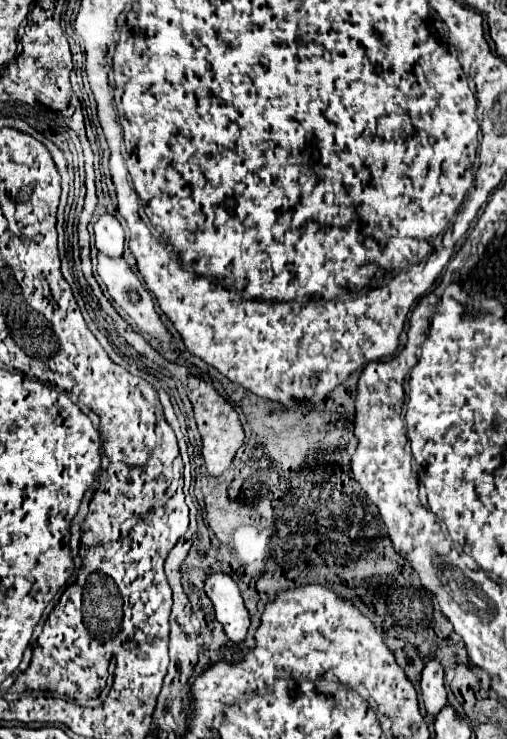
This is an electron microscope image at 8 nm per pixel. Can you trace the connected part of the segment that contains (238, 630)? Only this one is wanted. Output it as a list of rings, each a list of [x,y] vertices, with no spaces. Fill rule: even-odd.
[[[215,572],[207,576],[205,592],[213,602],[217,622],[223,626],[227,638],[235,644],[241,644],[249,628],[249,612],[243,604],[237,584],[231,580],[231,576]]]

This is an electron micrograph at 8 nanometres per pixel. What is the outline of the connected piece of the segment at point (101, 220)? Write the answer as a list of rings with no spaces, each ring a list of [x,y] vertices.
[[[103,214],[95,222],[95,246],[107,258],[123,258],[125,232],[115,216]]]

